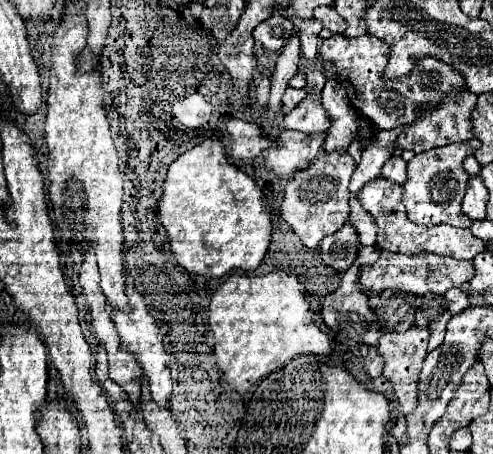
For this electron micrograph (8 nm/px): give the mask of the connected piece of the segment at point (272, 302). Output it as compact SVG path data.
M282 270L264 276L232 274L212 294L208 322L216 340L216 364L238 394L246 394L256 382L302 354L326 356L330 352L328 336L312 318L306 288Z

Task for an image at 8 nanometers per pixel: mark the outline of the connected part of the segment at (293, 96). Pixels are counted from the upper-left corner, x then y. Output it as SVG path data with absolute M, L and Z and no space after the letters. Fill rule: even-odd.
M288 88L284 92L284 98L282 98L282 112L284 114L290 114L302 100L306 98L304 90L298 90L298 88Z

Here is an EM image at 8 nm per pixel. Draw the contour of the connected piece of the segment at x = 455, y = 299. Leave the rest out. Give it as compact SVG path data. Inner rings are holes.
M452 288L444 294L446 302L448 302L448 312L450 314L458 314L464 308L468 308L468 292L462 288Z

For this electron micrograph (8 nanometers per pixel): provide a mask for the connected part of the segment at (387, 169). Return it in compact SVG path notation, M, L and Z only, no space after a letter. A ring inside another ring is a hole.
M392 156L392 158L382 166L380 176L386 178L386 180L390 180L390 182L404 184L404 182L406 182L406 162L404 162L400 156Z

